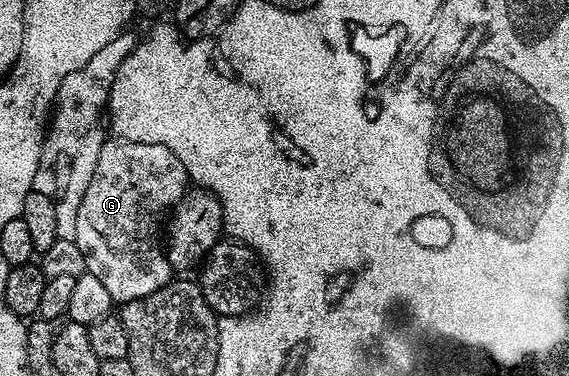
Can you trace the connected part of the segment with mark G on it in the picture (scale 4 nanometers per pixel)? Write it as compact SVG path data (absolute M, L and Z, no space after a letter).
M123 140L105 141L98 156L98 168L94 168L94 176L90 176L86 196L82 196L82 204L78 204L78 228L74 241L78 248L82 248L87 273L102 280L113 303L123 304L142 296L150 296L150 292L158 292L158 288L173 281L174 271L162 245L162 227L172 207L189 186L186 168L182 168L182 160L178 160L178 156L170 152L170 148Z

